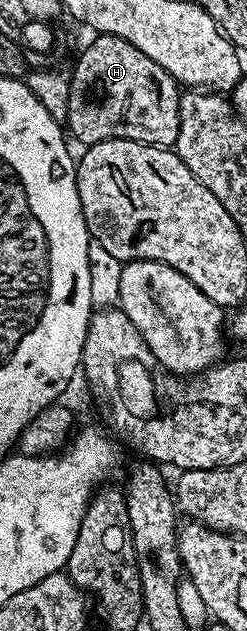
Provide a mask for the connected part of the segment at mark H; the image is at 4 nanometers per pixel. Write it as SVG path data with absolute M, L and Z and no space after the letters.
M99 35L96 41L84 51L70 70L71 86L69 87L69 111L66 128L71 128L70 136L80 141L80 146L96 145L116 137L126 141L136 141L142 145L174 146L179 130L179 98L180 86L149 55L137 51L133 43L120 37Z

